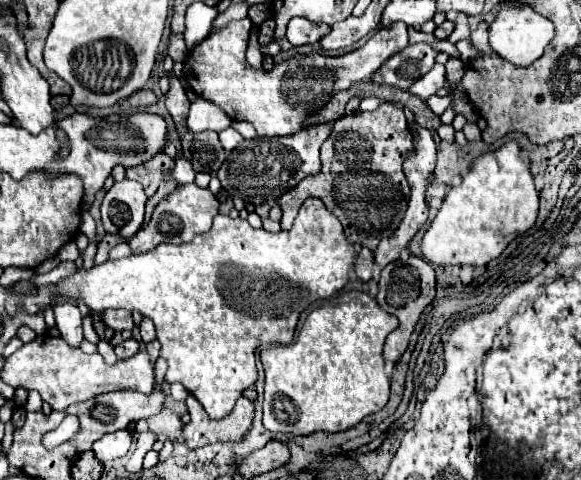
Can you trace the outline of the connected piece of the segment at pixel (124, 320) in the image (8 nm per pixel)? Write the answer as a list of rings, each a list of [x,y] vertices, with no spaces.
[[[107,309],[101,313],[103,323],[109,325],[113,331],[131,331],[133,319],[127,309]]]

